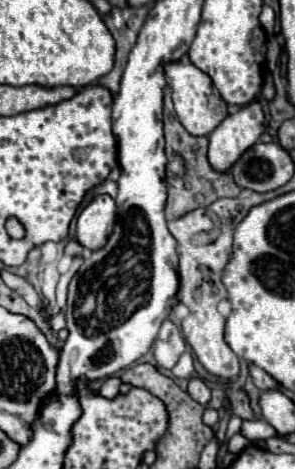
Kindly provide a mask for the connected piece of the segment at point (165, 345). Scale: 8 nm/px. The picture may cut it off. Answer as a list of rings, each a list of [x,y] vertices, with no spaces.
[[[171,319],[163,321],[157,341],[155,341],[155,351],[153,351],[157,363],[165,369],[173,369],[173,365],[177,363],[183,351],[185,351],[185,341],[181,337],[181,331]]]

